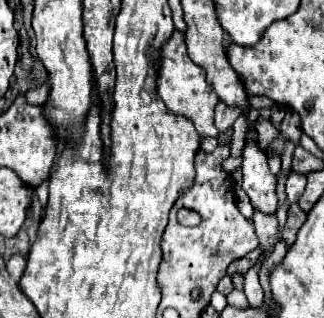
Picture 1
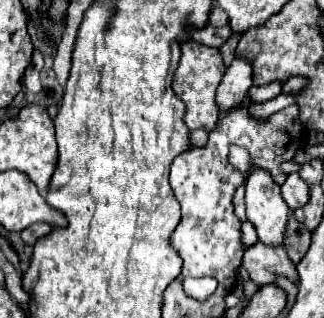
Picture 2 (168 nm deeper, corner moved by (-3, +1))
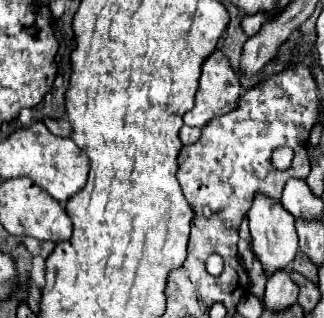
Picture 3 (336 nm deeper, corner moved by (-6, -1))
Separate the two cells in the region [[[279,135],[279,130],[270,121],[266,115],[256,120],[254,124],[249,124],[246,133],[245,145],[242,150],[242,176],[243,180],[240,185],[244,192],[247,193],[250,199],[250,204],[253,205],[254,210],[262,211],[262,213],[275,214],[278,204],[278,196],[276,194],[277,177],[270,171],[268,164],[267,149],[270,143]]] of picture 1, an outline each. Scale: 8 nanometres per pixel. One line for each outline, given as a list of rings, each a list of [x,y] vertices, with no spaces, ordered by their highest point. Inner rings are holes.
[[[261,115],[254,125],[256,132],[258,133],[258,144],[262,147],[262,151],[267,152],[270,143],[279,135],[279,130],[266,115]]]
[[[249,124],[242,150],[242,176],[240,185],[250,199],[254,210],[275,214],[278,204],[276,194],[277,177],[270,171],[267,152],[258,144],[258,133],[254,124]]]

